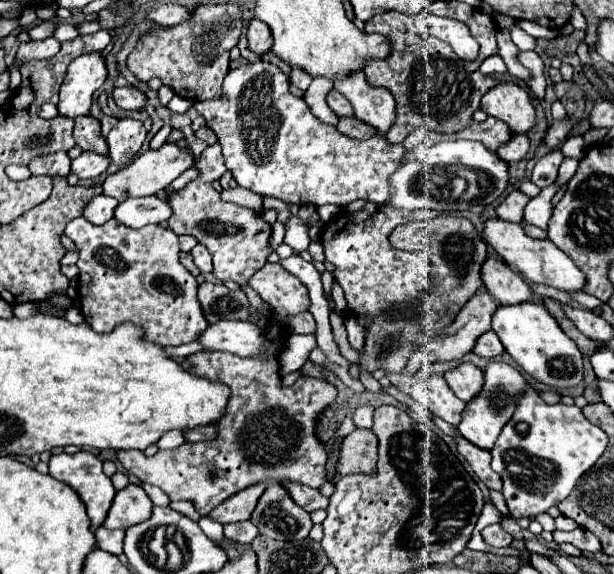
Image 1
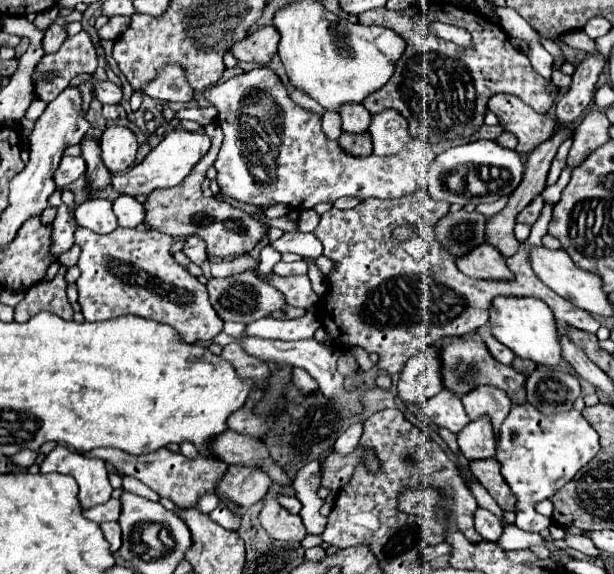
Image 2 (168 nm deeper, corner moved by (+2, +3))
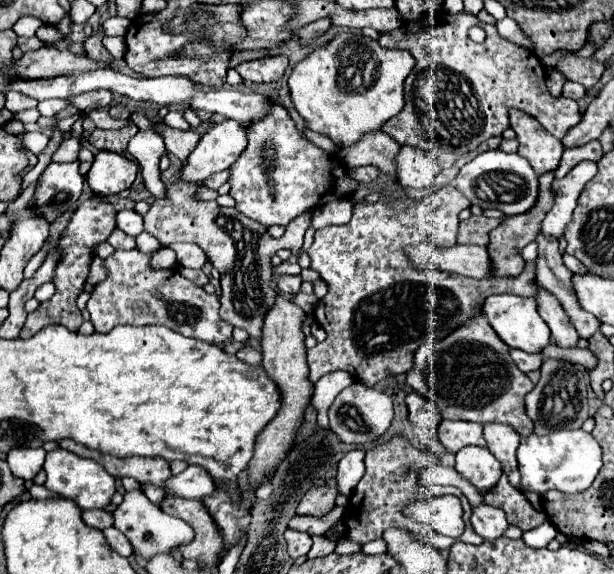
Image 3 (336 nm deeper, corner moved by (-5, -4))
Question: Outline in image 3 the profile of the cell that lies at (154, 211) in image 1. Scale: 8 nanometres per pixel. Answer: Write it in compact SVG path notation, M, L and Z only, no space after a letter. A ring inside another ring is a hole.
M120 210L116 214L116 226L126 232L128 236L138 236L142 230L144 230L144 224L142 224L142 216L134 210Z

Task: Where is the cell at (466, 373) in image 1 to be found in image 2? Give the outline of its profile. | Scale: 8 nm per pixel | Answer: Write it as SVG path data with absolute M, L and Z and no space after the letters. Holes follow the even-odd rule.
M479 385L477 389L471 389L461 397L461 403L471 419L477 419L481 415L489 415L493 421L493 429L497 435L497 429L501 421L507 417L511 401L503 389L497 389L493 385Z

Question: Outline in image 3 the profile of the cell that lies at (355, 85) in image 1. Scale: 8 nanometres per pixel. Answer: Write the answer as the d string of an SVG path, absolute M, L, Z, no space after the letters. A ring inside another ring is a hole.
M402 146L396 164L400 168L398 182L414 190L428 190L442 170L432 152L412 146Z

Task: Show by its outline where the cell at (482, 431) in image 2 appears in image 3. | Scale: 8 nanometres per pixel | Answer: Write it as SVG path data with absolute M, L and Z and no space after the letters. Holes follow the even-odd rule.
M462 448L456 454L454 468L462 478L466 478L472 486L476 486L480 494L492 490L502 476L500 462L494 460L488 448Z

